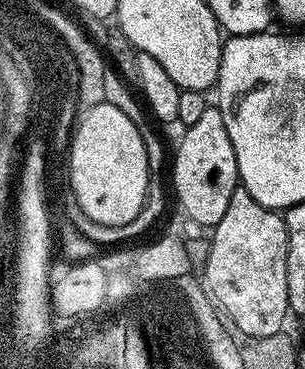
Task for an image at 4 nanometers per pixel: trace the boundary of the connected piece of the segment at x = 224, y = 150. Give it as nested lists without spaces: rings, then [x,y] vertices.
[[[208,106],[205,114],[201,114],[198,122],[186,125],[183,141],[179,144],[175,156],[173,152],[173,184],[175,180],[175,196],[183,207],[183,216],[197,222],[200,226],[214,226],[221,222],[225,210],[229,206],[229,198],[233,198],[233,190],[240,187],[237,158],[233,154],[233,142],[229,142],[229,130],[225,130],[225,118],[221,118],[218,107]]]

